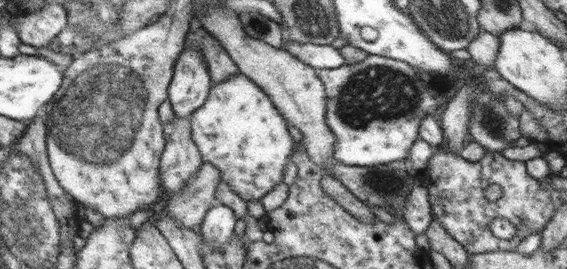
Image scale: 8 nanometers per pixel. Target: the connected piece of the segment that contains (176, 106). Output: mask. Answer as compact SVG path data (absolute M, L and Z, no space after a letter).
M187 42L184 52L176 62L176 74L172 77L169 89L173 112L180 118L190 117L206 102L213 84L207 71L207 63L203 55L199 55L200 50L190 48Z

